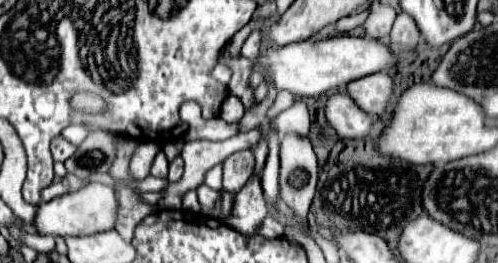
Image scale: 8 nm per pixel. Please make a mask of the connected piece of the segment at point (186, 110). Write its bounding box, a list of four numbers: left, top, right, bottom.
[180,103,238,141]

